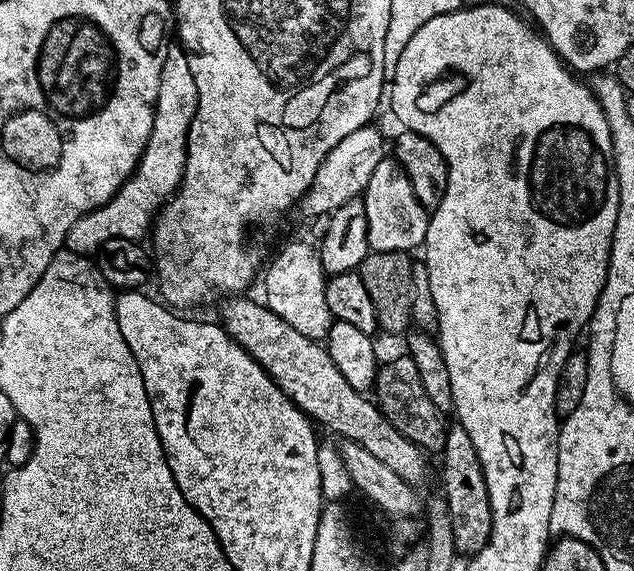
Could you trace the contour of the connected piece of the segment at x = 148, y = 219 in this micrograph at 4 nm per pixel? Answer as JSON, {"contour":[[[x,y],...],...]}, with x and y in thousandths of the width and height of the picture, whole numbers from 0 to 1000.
{"contour":[[[282,81],[265,86],[244,184],[243,221],[237,228],[230,263],[208,299],[208,310],[183,335],[180,347],[123,382],[123,389],[110,396],[101,419],[106,440],[144,450],[158,436],[161,424],[174,424],[174,417],[226,422],[235,412],[252,366],[282,329],[293,291],[297,231],[312,193],[312,151],[306,151],[306,130],[300,130],[297,98]]]}

